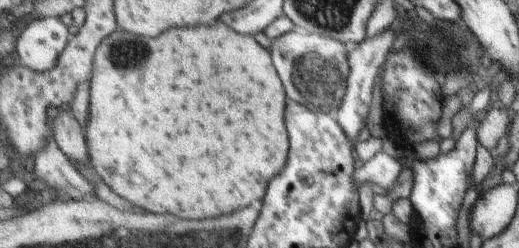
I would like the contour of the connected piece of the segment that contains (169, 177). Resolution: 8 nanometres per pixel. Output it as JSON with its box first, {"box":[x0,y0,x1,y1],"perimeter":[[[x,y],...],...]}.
{"box":[86,19,288,219],"perimeter":[[[219,19],[216,23],[210,24],[210,27],[214,27],[214,33],[216,31],[226,31],[228,43],[226,41],[218,41],[218,39],[216,41],[208,41],[208,27],[202,27],[202,25],[200,27],[192,27],[192,29],[172,27],[172,29],[168,29],[166,33],[158,38],[140,37],[118,28],[114,35],[110,35],[110,39],[104,41],[104,45],[100,47],[100,51],[96,55],[92,81],[92,119],[90,119],[89,128],[86,130],[88,144],[90,145],[90,155],[92,155],[91,164],[95,165],[101,177],[118,196],[132,201],[134,205],[138,205],[138,207],[142,207],[142,209],[146,209],[150,213],[162,213],[162,215],[176,213],[176,215],[182,215],[184,219],[208,219],[208,217],[218,217],[222,213],[246,207],[252,201],[262,201],[262,195],[266,193],[268,181],[280,169],[284,169],[284,165],[288,161],[288,133],[286,133],[286,125],[284,125],[286,93],[284,93],[282,81],[280,81],[280,77],[278,77],[278,73],[276,73],[276,69],[272,65],[270,53],[266,49],[262,49],[254,37],[250,37],[248,34],[240,35],[240,33],[234,33],[230,27],[226,27],[226,24]]]}

